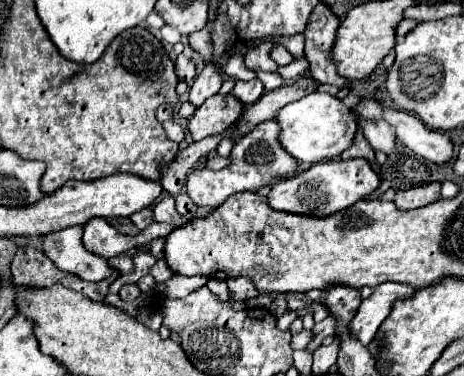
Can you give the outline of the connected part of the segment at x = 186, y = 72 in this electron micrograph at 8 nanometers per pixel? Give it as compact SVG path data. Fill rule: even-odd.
M184 55L178 57L176 69L178 69L178 77L184 79L184 81L186 81L186 79L190 81L190 79L194 77L194 73L196 73L196 71L194 71L194 63L192 63L188 57L184 57Z

